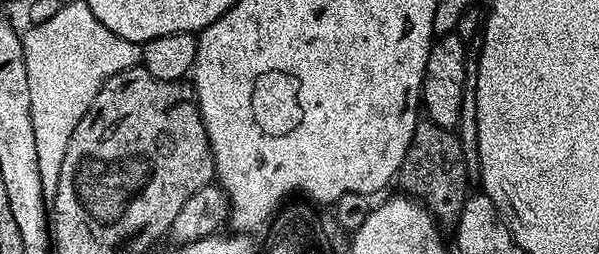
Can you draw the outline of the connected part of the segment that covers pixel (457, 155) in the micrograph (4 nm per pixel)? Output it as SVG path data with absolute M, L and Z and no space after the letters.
M429 120L419 121L408 152L397 172L397 185L402 185L409 197L419 201L439 223L457 223L468 197L468 173L461 142L453 129L446 129Z

